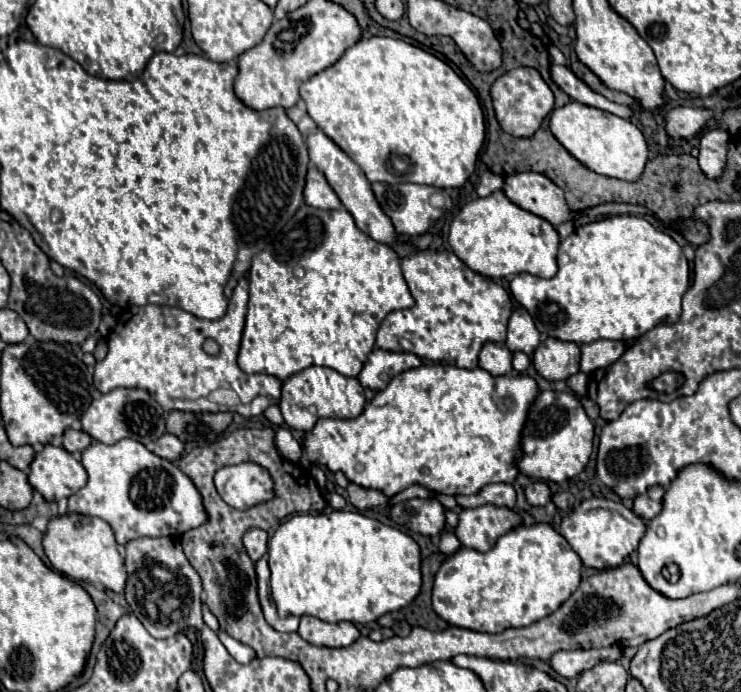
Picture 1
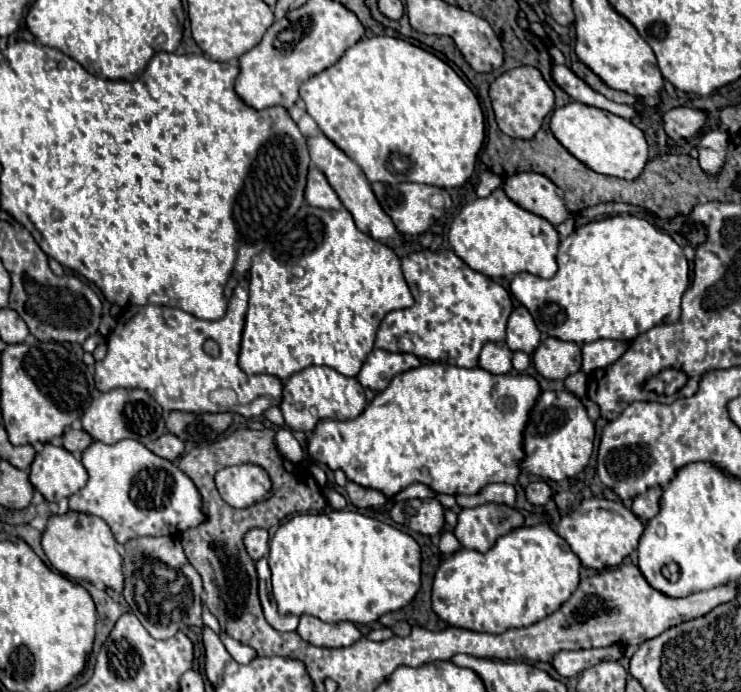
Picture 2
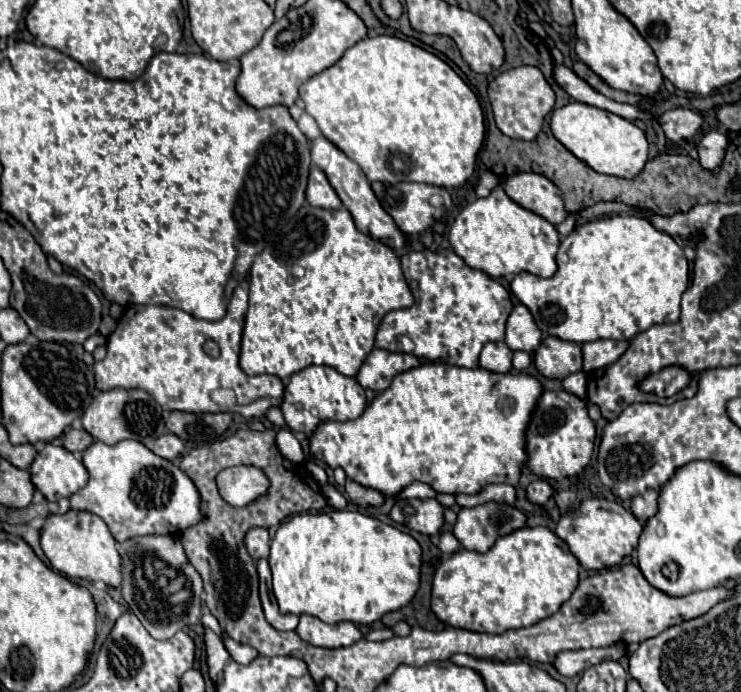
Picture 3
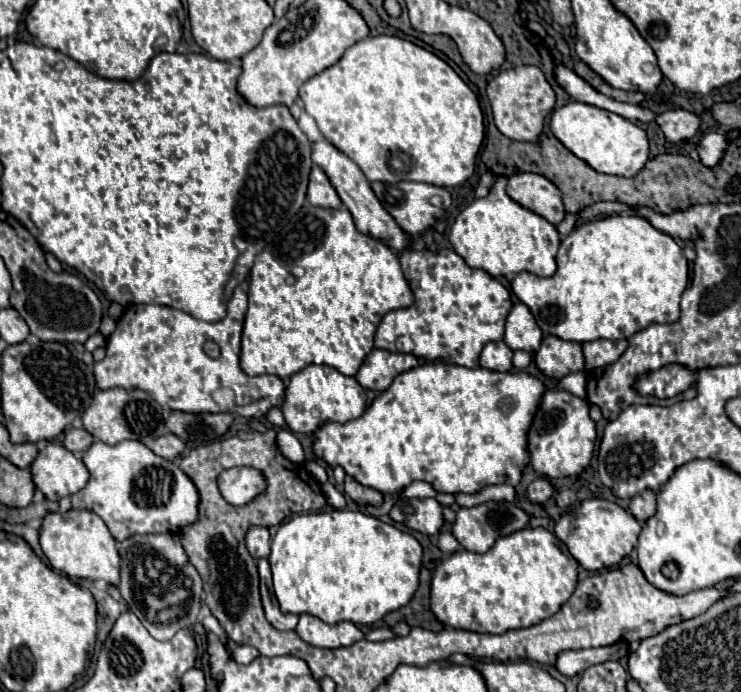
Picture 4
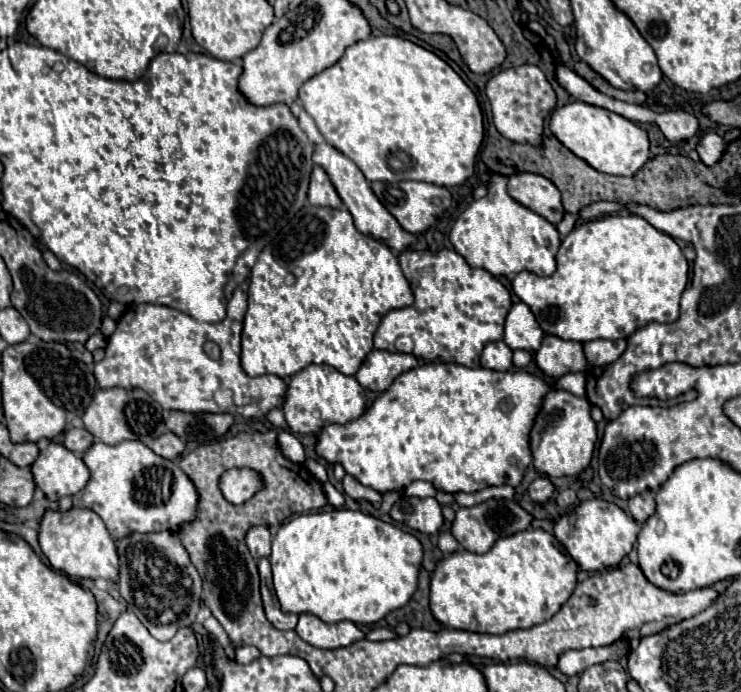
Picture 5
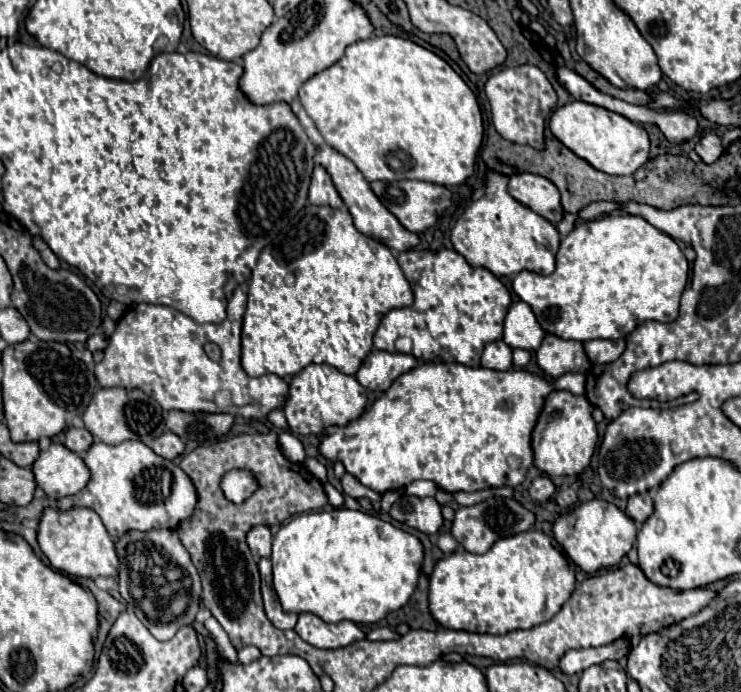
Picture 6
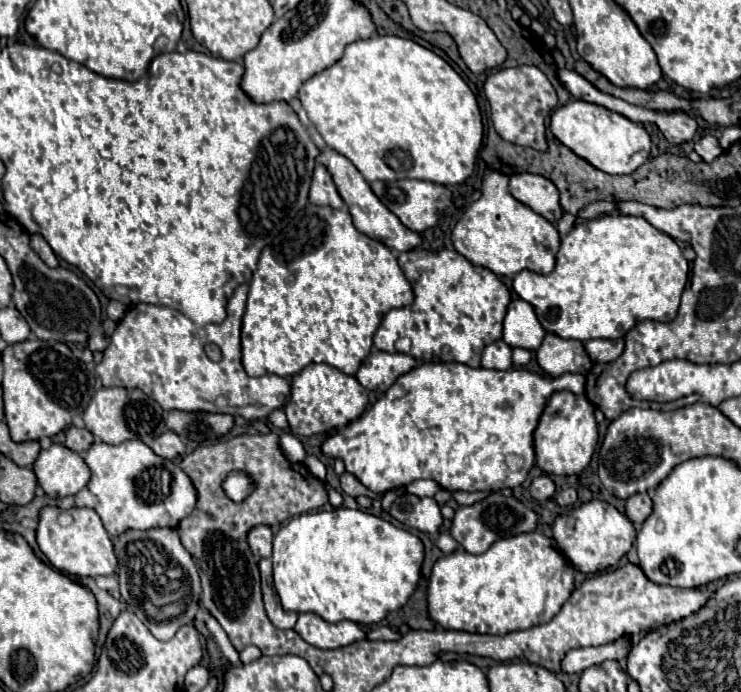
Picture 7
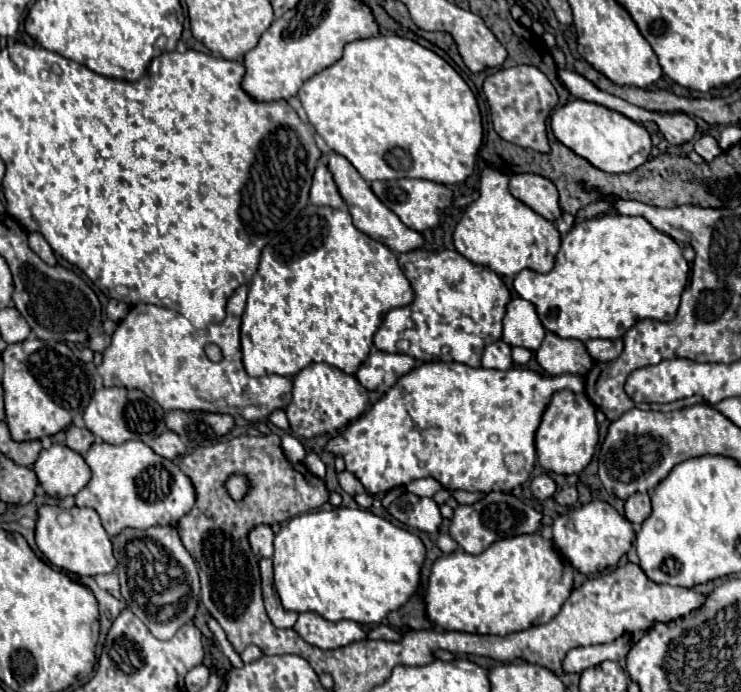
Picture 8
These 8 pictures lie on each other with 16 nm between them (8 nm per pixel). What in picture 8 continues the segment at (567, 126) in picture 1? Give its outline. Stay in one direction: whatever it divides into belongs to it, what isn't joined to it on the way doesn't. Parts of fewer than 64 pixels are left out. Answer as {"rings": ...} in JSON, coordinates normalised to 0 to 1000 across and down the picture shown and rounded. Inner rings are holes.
{"rings":[[[772,145],[745,165],[742,179],[745,179],[748,197],[761,211],[767,211],[772,220],[791,228],[799,240],[815,249],[826,249],[826,251],[853,249],[856,243],[861,243],[874,231],[880,217],[877,194],[866,179],[845,171],[831,159],[823,159],[802,147]]]}

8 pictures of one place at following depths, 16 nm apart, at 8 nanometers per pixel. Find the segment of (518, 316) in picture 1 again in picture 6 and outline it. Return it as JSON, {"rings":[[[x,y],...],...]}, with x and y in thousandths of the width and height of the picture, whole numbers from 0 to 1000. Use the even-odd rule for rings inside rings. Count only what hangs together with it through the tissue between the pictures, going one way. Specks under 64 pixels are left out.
{"rings":[[[704,434],[691,436],[680,460],[680,488],[677,491],[688,503],[707,503],[707,506],[723,509],[729,503],[731,488],[734,488],[734,477],[726,468],[718,445]]]}

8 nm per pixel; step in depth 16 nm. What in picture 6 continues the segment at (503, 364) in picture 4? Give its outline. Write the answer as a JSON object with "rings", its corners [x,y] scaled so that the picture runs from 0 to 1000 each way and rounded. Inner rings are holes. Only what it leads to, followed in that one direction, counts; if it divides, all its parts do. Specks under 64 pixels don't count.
{"rings":[[[677,491],[659,497],[650,509],[650,529],[664,535],[688,535],[691,532],[691,503]]]}

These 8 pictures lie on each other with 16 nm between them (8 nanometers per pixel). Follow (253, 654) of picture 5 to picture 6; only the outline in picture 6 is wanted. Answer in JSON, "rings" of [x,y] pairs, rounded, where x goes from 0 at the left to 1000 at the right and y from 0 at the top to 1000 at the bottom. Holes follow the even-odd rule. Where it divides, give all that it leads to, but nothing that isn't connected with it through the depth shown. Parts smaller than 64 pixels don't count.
{"rings":[[[332,934],[332,936],[321,939],[321,951],[324,951],[327,960],[337,960],[340,954],[345,954],[345,951],[351,951],[351,948],[354,948],[354,942],[351,942],[345,934]]]}

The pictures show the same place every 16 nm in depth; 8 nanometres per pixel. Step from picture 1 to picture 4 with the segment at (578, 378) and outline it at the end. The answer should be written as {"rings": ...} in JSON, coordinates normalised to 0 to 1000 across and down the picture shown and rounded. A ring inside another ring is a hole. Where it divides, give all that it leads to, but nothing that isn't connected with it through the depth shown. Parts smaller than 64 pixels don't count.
{"rings":[[[777,538],[777,540],[767,540],[756,549],[756,561],[772,566],[775,572],[783,572],[788,575],[791,572],[791,543],[785,538]]]}

